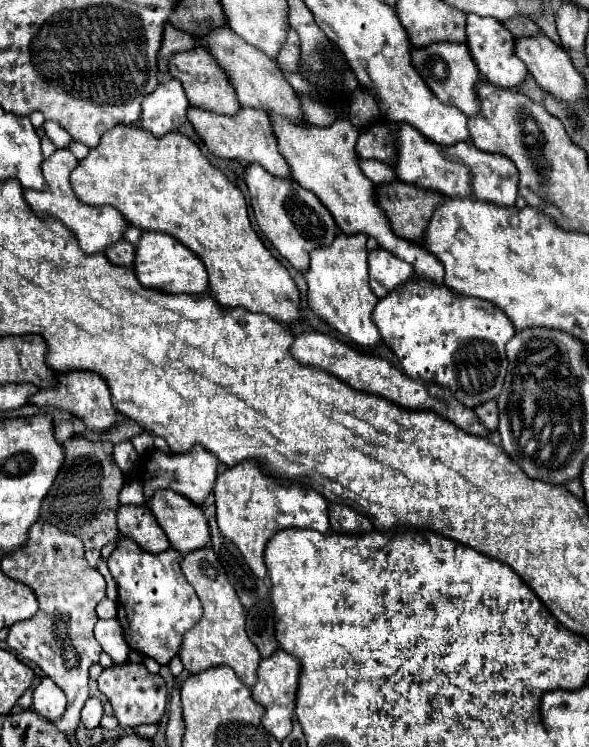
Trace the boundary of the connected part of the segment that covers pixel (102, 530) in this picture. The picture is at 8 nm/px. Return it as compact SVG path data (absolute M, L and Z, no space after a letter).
M67 439L63 443L65 463L53 483L49 495L41 505L41 519L51 525L65 529L81 537L85 545L85 559L89 565L97 565L101 559L101 549L119 533L117 529L117 509L119 491L123 489L125 475L117 469L113 461L113 443L109 441L87 441L87 439Z

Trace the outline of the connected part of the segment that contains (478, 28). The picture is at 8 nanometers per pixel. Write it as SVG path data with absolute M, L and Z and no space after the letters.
M473 13L467 15L467 47L469 47L469 53L471 53L473 61L477 63L481 77L487 79L495 87L513 89L513 87L521 85L527 77L527 67L519 57L515 57L513 45L515 45L513 35L499 21L493 21L493 17L477 17Z

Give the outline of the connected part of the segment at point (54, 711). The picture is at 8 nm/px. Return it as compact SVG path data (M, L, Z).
M43 677L41 683L33 689L33 709L41 717L57 721L67 709L67 697L49 677Z

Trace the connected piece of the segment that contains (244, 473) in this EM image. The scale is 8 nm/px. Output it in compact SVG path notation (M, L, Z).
M243 461L235 467L225 469L215 483L217 491L217 523L221 533L231 539L243 553L251 571L263 579L267 567L263 561L263 551L267 541L281 529L301 527L319 533L329 531L329 503L321 493L313 493L307 485L297 485L295 481L277 481L269 477L259 461Z

